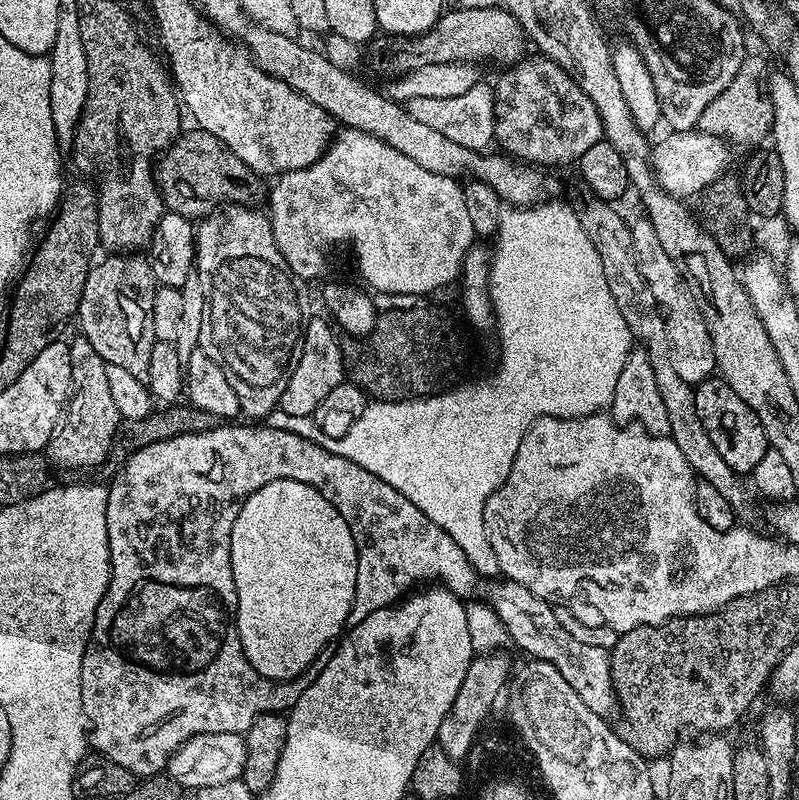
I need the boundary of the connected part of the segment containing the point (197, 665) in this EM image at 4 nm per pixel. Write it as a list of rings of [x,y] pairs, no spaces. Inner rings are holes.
[[[224,422],[205,432],[191,432],[174,438],[166,438],[162,442],[154,442],[150,446],[142,446],[142,450],[138,450],[124,461],[122,467],[117,471],[121,472],[113,478],[112,484],[107,485],[106,530],[108,531],[108,549],[110,550],[112,573],[106,594],[96,611],[92,637],[88,640],[88,649],[82,658],[82,706],[84,707],[84,718],[88,722],[88,739],[91,747],[99,755],[112,760],[118,766],[126,766],[126,770],[130,770],[138,778],[161,775],[167,769],[170,757],[186,741],[198,734],[210,734],[211,732],[239,732],[243,734],[259,716],[265,716],[268,712],[287,713],[296,705],[298,698],[302,698],[304,691],[312,685],[313,673],[308,670],[301,673],[300,676],[294,677],[293,680],[281,681],[268,680],[262,674],[258,674],[250,662],[240,658],[242,654],[236,654],[236,643],[238,642],[234,642],[234,638],[239,638],[239,636],[228,636],[228,640],[224,644],[224,652],[214,650],[214,628],[216,628],[216,620],[220,620],[218,618],[220,604],[210,604],[214,598],[214,592],[216,594],[220,592],[224,600],[233,600],[236,596],[234,574],[230,566],[230,534],[234,530],[234,518],[238,518],[238,510],[242,510],[246,498],[250,498],[250,494],[262,490],[262,486],[275,480],[293,480],[294,482],[309,484],[312,488],[320,491],[334,506],[334,510],[338,510],[338,514],[342,514],[342,518],[348,523],[354,534],[354,542],[356,544],[372,544],[372,552],[364,552],[364,560],[358,558],[358,568],[380,568],[380,572],[384,572],[384,568],[388,568],[390,586],[394,590],[404,590],[409,587],[408,576],[404,576],[404,544],[424,544],[424,548],[428,548],[427,581],[442,582],[443,587],[447,588],[449,592],[453,592],[455,596],[461,598],[475,597],[479,593],[476,591],[479,590],[480,583],[482,583],[480,573],[469,562],[462,546],[458,546],[458,542],[454,542],[454,538],[450,538],[450,534],[446,534],[446,530],[442,530],[442,526],[430,522],[430,518],[426,518],[426,514],[422,514],[422,510],[418,510],[418,506],[414,506],[414,502],[410,502],[410,498],[406,498],[398,490],[394,490],[394,486],[382,482],[382,478],[370,474],[370,470],[358,466],[358,462],[342,458],[337,452],[327,452],[323,443],[298,438],[298,434],[290,434],[286,430],[274,430],[267,426],[255,428],[252,425],[255,423],[252,422],[240,423]],[[380,544],[392,544],[392,548],[388,548],[388,552],[384,552],[384,548],[380,548]]]

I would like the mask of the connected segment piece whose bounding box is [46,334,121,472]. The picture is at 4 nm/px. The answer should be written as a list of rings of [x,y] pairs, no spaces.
[[[83,334],[77,335],[77,340],[73,339],[68,349],[73,389],[68,397],[60,427],[50,438],[46,456],[57,469],[69,468],[72,472],[80,472],[83,468],[96,468],[107,461],[112,453],[112,442],[116,439],[121,418],[118,406],[114,406],[114,398],[110,395],[110,381],[106,378],[108,365],[100,357],[98,350],[90,346]]]

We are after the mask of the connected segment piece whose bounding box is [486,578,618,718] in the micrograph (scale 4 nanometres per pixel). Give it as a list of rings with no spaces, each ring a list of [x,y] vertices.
[[[496,578],[489,584],[492,585],[488,588],[486,602],[508,627],[509,641],[513,645],[516,643],[525,652],[525,657],[554,666],[554,670],[558,670],[558,674],[562,674],[562,678],[574,686],[574,694],[578,694],[578,698],[582,698],[582,702],[586,702],[594,714],[611,717],[611,712],[615,713],[618,705],[616,691],[612,688],[612,657],[609,649],[578,642],[578,638],[574,638],[574,634],[570,634],[570,630],[558,622],[556,608],[549,601],[530,594],[526,586],[507,578]]]

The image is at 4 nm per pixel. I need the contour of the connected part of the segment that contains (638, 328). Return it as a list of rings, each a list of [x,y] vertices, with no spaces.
[[[593,199],[591,203],[578,208],[582,230],[586,230],[602,258],[602,274],[606,274],[606,286],[610,286],[610,294],[614,294],[614,302],[618,305],[618,310],[622,310],[626,326],[630,326],[633,341],[642,345],[650,366],[654,366],[658,394],[662,394],[662,403],[666,405],[666,414],[670,418],[670,436],[674,442],[678,442],[678,450],[682,450],[682,455],[686,457],[686,462],[690,462],[697,477],[710,482],[710,486],[716,487],[722,498],[730,502],[737,521],[744,526],[751,525],[751,520],[756,516],[756,508],[748,501],[748,496],[740,485],[741,477],[730,466],[726,466],[722,454],[714,450],[714,442],[710,442],[710,434],[706,434],[702,418],[698,418],[693,385],[682,382],[682,378],[678,378],[674,371],[674,358],[664,314],[660,310],[660,303],[654,298],[651,284],[646,282],[646,278],[642,278],[642,270],[638,270],[632,225],[612,209],[615,207],[609,201]]]

